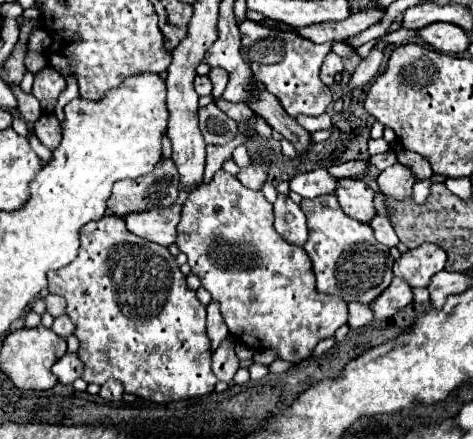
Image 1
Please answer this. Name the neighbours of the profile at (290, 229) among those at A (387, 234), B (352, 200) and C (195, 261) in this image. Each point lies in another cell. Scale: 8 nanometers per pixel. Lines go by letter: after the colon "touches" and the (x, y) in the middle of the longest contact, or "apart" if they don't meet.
A: apart
B: apart
C: touches (280, 233)

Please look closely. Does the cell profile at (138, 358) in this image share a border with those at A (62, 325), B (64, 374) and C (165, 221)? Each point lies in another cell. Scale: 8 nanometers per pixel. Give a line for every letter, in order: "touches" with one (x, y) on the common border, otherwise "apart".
A: touches (71, 320)
B: touches (82, 363)
C: touches (140, 236)

